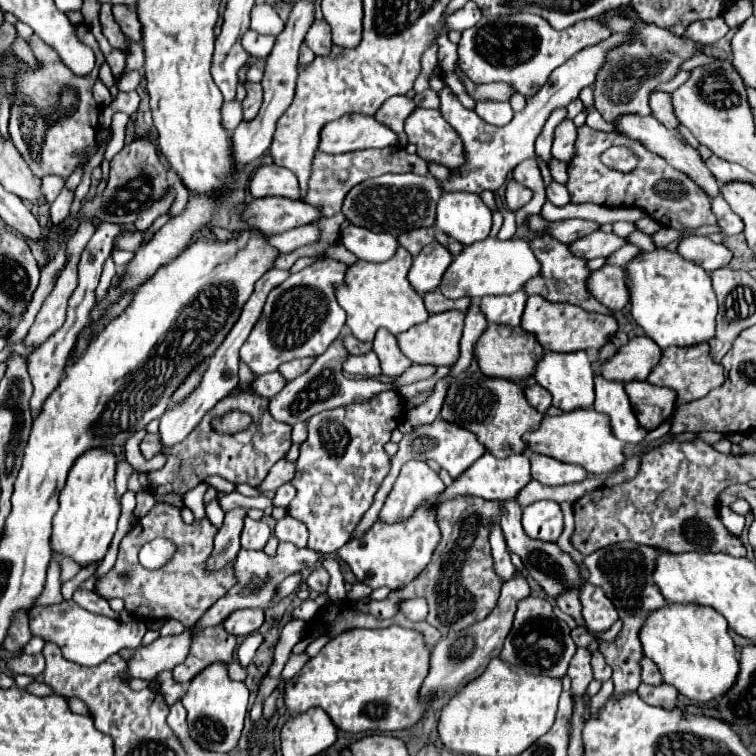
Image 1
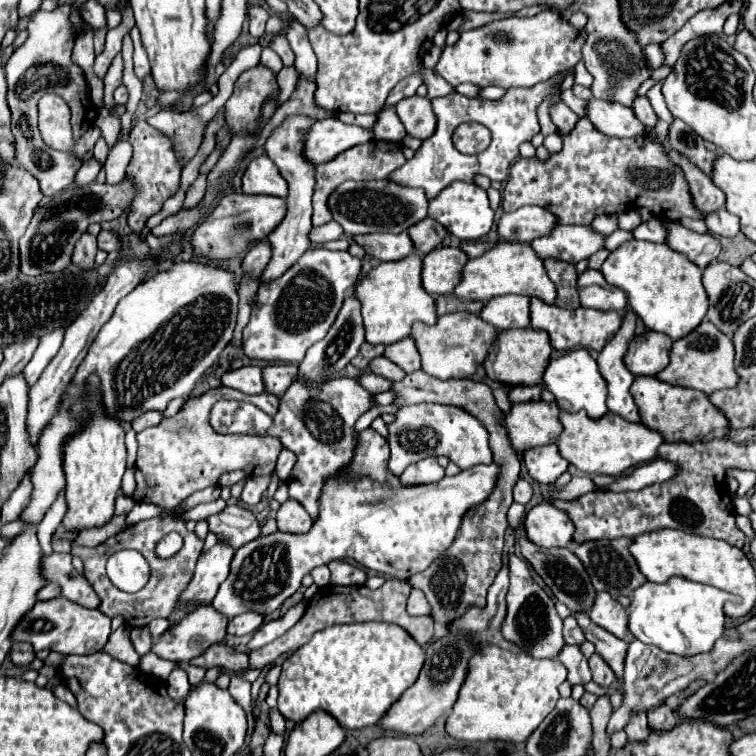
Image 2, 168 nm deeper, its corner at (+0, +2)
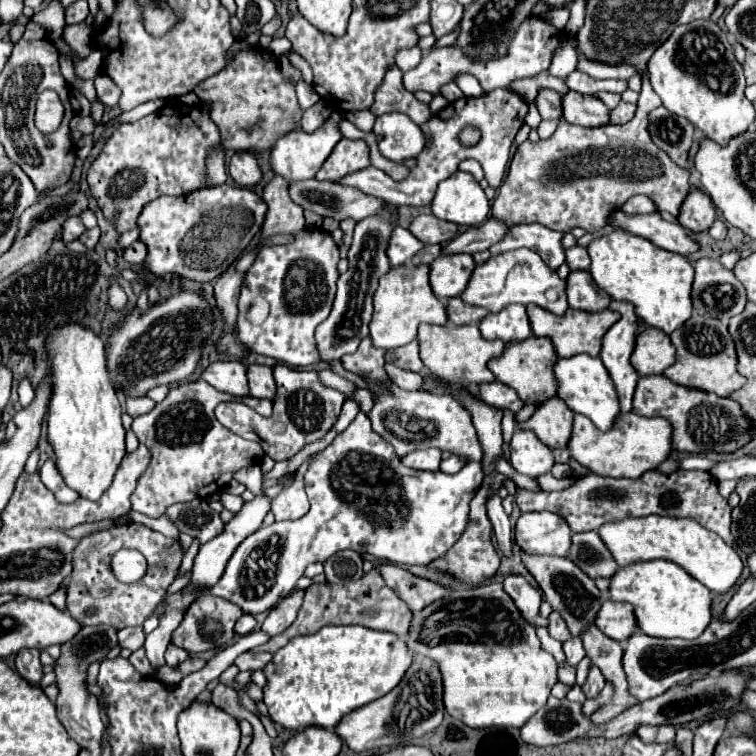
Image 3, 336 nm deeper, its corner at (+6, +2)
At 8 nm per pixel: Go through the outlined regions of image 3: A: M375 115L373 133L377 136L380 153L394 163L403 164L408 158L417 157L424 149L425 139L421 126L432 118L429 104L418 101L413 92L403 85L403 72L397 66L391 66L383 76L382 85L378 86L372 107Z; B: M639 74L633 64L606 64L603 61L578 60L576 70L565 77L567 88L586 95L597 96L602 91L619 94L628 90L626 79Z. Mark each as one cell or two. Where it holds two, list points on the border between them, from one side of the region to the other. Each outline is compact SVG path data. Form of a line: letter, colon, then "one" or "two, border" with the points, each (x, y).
A: two, border (376, 117), (385, 112), (404, 112), (420, 126)
B: two, border (576, 70), (585, 72), (597, 79), (613, 78), (625, 80)

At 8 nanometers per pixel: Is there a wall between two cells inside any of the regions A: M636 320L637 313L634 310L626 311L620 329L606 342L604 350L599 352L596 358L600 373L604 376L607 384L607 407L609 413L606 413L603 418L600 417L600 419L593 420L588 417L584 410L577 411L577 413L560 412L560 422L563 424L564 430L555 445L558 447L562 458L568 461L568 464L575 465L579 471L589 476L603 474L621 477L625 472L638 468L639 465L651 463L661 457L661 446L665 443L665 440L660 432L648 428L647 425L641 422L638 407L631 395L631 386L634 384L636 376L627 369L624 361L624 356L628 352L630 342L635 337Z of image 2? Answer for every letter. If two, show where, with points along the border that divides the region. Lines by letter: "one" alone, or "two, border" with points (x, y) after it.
A: two, border (609, 412), (619, 414), (627, 420), (640, 422)

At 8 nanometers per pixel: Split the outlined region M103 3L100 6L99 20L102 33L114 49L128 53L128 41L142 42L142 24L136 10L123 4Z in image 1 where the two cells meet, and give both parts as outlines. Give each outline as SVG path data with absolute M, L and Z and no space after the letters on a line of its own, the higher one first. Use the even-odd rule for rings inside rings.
M103 3L100 6L99 20L101 24L102 33L114 49L122 51L122 53L128 53L128 41L126 36L120 29L116 20L114 20L114 14L112 13L111 3Z
M113 4L112 13L114 20L120 26L124 36L134 43L142 42L142 24L138 19L136 10L128 8L123 4Z

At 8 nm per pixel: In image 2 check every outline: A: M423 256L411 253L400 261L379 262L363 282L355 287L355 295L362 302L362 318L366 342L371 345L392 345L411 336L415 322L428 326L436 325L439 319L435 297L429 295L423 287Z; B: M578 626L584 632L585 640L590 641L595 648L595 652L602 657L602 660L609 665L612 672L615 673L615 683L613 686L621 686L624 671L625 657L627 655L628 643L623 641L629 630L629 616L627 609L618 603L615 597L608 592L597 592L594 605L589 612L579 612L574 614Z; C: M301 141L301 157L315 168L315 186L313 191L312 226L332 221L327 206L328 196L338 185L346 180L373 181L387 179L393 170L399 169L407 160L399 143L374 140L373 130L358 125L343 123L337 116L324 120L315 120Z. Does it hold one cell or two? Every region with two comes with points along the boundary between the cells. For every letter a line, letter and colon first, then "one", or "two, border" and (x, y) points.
A: one
B: two, border (587, 612), (593, 622), (621, 639)
C: two, border (373, 140), (346, 148), (315, 168)

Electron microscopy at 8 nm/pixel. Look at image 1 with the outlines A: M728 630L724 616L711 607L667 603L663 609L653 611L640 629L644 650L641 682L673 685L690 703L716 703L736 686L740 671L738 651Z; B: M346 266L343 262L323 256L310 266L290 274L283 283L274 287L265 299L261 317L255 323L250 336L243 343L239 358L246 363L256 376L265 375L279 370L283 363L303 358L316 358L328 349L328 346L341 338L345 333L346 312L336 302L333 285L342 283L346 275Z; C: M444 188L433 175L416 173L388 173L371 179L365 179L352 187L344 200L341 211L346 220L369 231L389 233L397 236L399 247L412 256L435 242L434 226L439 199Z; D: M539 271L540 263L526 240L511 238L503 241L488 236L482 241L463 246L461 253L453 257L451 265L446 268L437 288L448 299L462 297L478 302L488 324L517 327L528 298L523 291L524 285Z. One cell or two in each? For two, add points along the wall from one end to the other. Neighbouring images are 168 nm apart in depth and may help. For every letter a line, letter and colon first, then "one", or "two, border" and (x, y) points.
A: two, border (644, 656), (654, 663), (663, 681)
B: one
C: two, border (432, 228), (413, 228), (397, 236)
D: two, border (522, 290), (515, 290), (503, 295), (487, 295), (477, 301)

